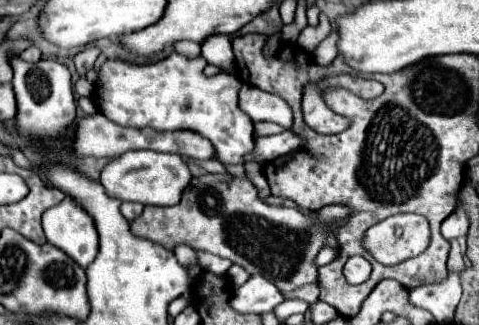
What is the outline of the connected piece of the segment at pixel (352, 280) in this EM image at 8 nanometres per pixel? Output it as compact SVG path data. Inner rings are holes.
M352 256L346 262L343 273L348 283L358 285L368 279L371 270L368 260L361 256Z

